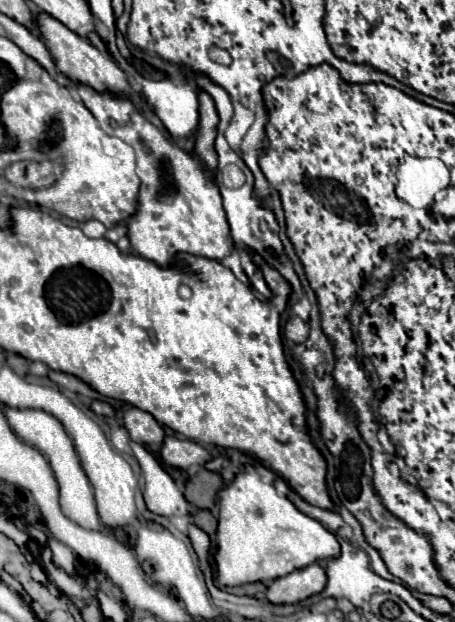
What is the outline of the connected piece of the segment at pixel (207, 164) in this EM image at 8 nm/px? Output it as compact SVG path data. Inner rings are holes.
M76 84L78 94L84 102L84 106L96 116L96 120L100 122L100 126L110 134L116 136L120 140L124 140L126 144L130 144L136 150L136 174L140 178L140 192L138 192L138 202L136 202L136 212L126 220L128 226L128 240L132 244L132 250L138 256L144 256L160 266L166 266L172 262L174 254L178 252L186 252L192 256L204 256L204 258L224 258L230 254L232 250L232 240L228 236L228 222L224 220L224 208L222 208L222 198L214 180L216 174L216 152L214 152L214 138L216 138L216 124L218 124L218 114L214 108L214 100L210 98L210 94L206 92L198 92L198 112L200 112L200 120L198 126L194 130L194 150L188 152L180 146L180 142L174 142L174 138L164 136L152 122L148 122L138 110L136 106L120 94L114 92L96 92L92 86L88 84ZM108 118L114 118L120 128L112 128L108 124Z

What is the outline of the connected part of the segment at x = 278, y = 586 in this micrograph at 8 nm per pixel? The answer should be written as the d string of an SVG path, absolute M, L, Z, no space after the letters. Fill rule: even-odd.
M310 564L294 570L288 576L276 578L268 584L266 600L272 604L298 604L324 590L326 572L320 564Z

